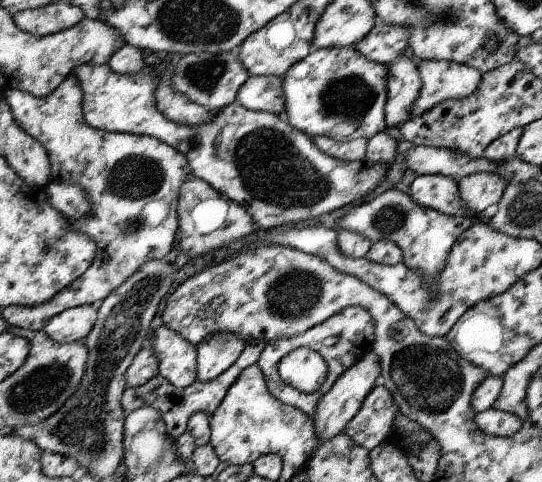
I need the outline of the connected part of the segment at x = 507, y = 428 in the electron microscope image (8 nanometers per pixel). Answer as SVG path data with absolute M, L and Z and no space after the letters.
M490 407L488 410L475 413L474 422L484 433L493 437L512 436L523 426L522 417L515 414L496 410Z

